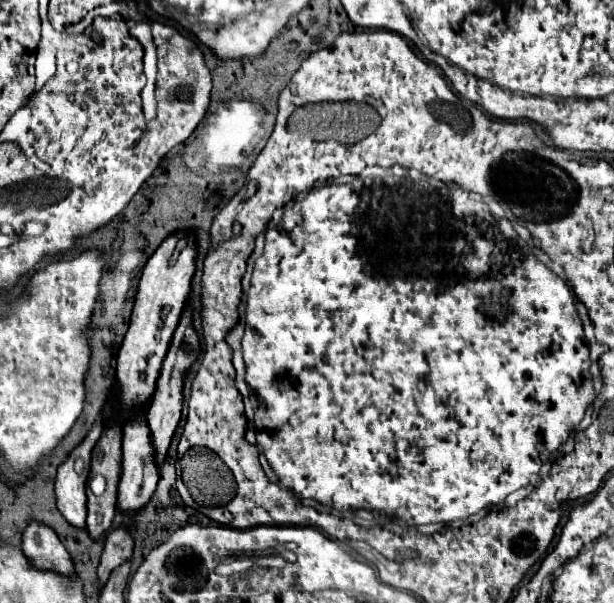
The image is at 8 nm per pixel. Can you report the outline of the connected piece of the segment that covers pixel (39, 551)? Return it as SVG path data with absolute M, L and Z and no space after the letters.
M29 525L23 533L23 551L25 557L29 559L33 569L41 571L53 571L67 575L73 573L73 563L61 541L57 541L57 535L53 529L45 525Z

